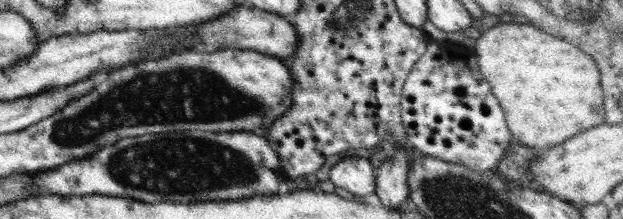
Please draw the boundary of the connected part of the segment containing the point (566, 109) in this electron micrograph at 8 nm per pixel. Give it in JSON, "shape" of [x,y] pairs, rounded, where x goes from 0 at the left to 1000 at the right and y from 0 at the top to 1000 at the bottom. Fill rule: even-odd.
{"shape":[[[807,105],[774,146],[761,242],[770,338],[783,370],[791,429],[809,507],[814,580],[828,648],[838,662],[878,680],[912,630],[970,566],[971,425],[963,393],[963,342],[953,274],[931,219],[902,174],[889,174],[857,110]]]}

